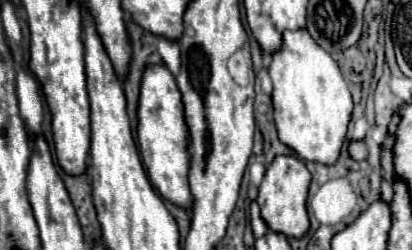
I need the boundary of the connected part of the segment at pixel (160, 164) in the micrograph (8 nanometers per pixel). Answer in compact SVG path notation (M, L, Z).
M166 65L146 67L140 89L140 105L138 105L138 145L140 145L142 163L146 167L150 183L158 189L158 193L166 201L182 209L192 209L194 195L188 183L190 135L182 107L184 107L182 93L168 67Z

